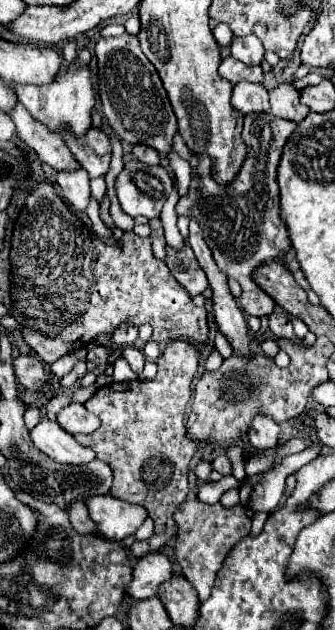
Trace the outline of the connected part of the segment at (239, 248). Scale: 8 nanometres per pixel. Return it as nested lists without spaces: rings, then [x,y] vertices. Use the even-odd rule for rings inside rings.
[[[273,113],[245,115],[241,135],[247,147],[247,157],[237,177],[227,185],[219,185],[211,177],[211,159],[207,157],[207,153],[201,153],[197,155],[197,179],[191,179],[187,195],[183,195],[177,203],[177,215],[195,217],[199,221],[217,267],[227,277],[237,279],[245,287],[239,301],[243,311],[255,317],[271,313],[275,303],[261,287],[253,283],[253,271],[265,263],[283,261],[283,255],[291,249],[285,225],[279,217],[279,187],[275,183],[275,169],[279,165],[279,153],[283,151],[283,145],[293,129],[293,121],[279,119]]]

